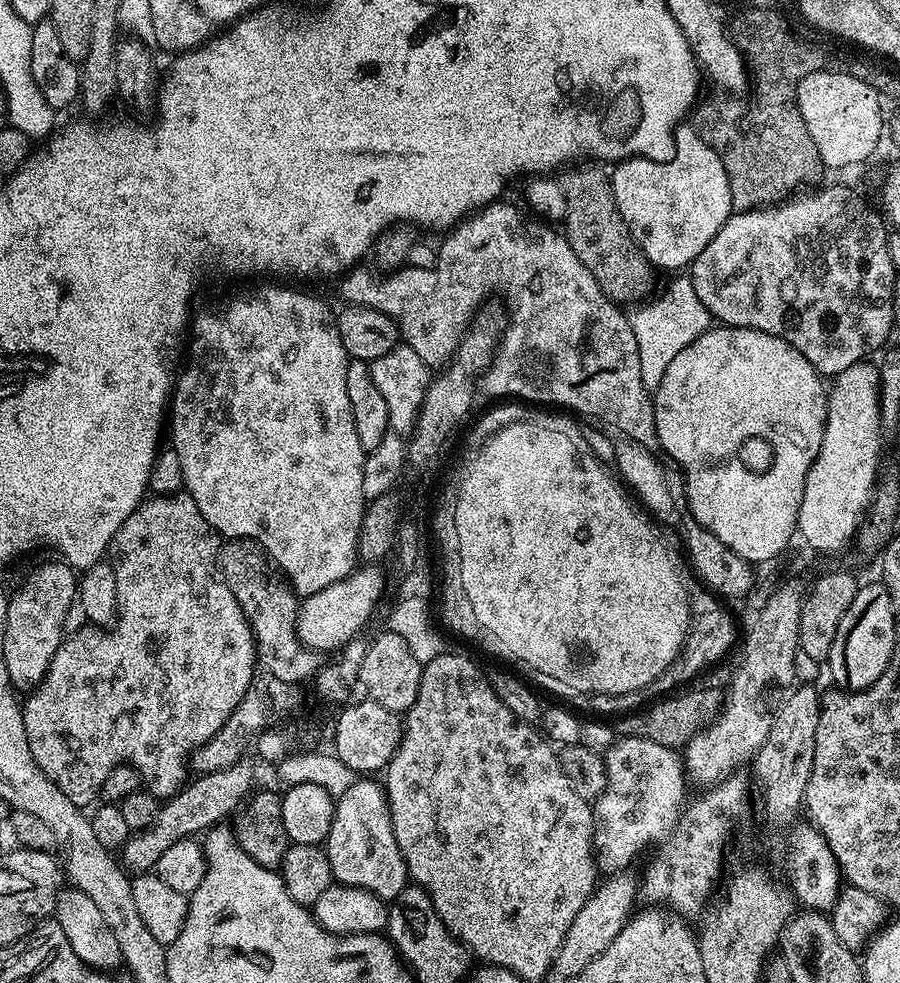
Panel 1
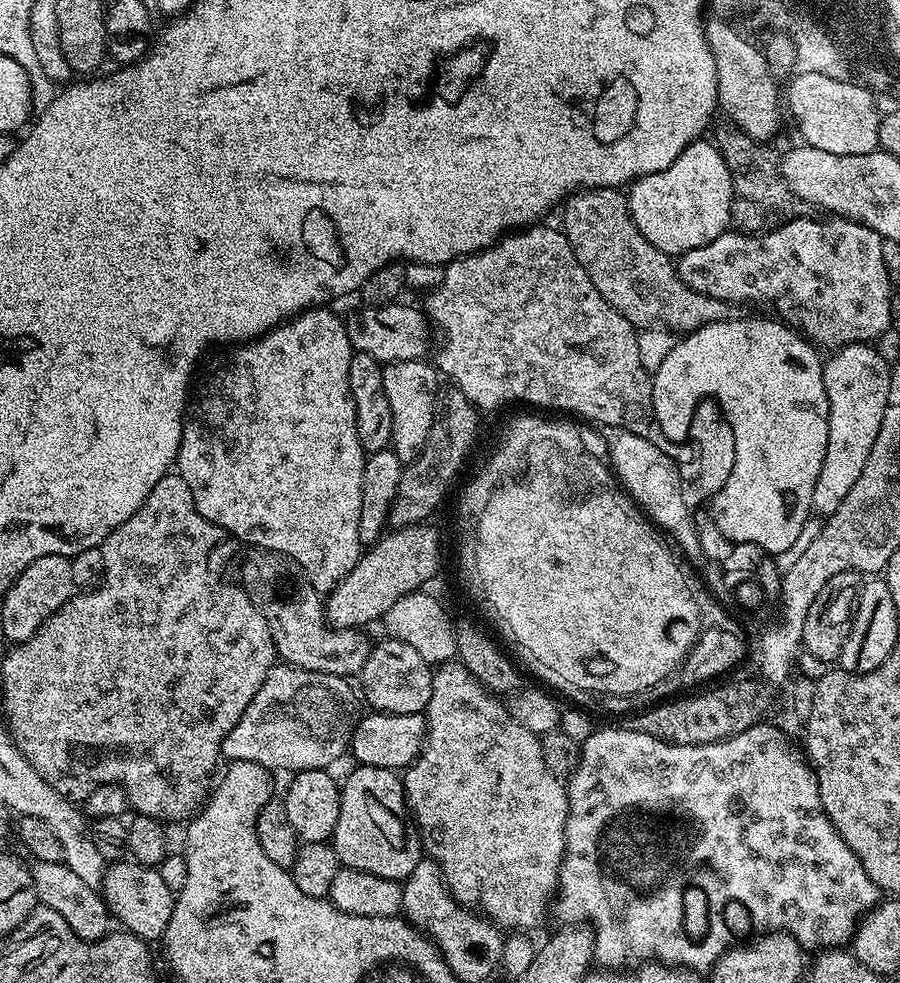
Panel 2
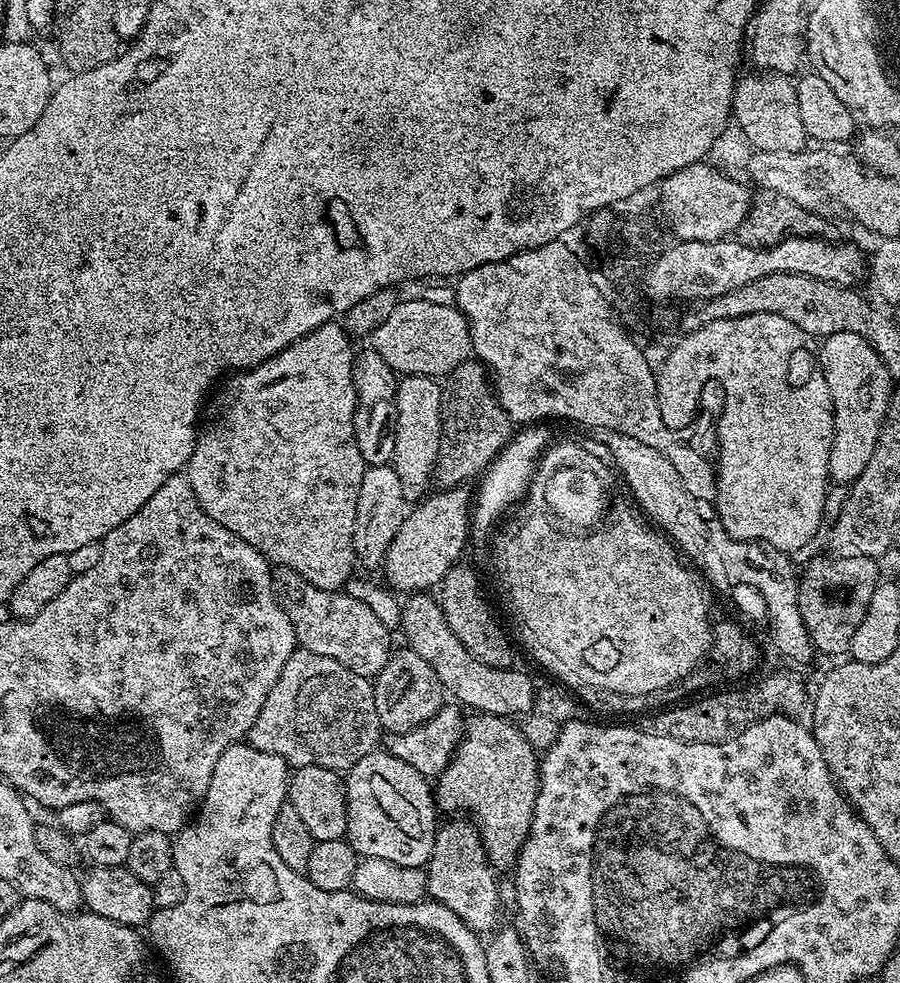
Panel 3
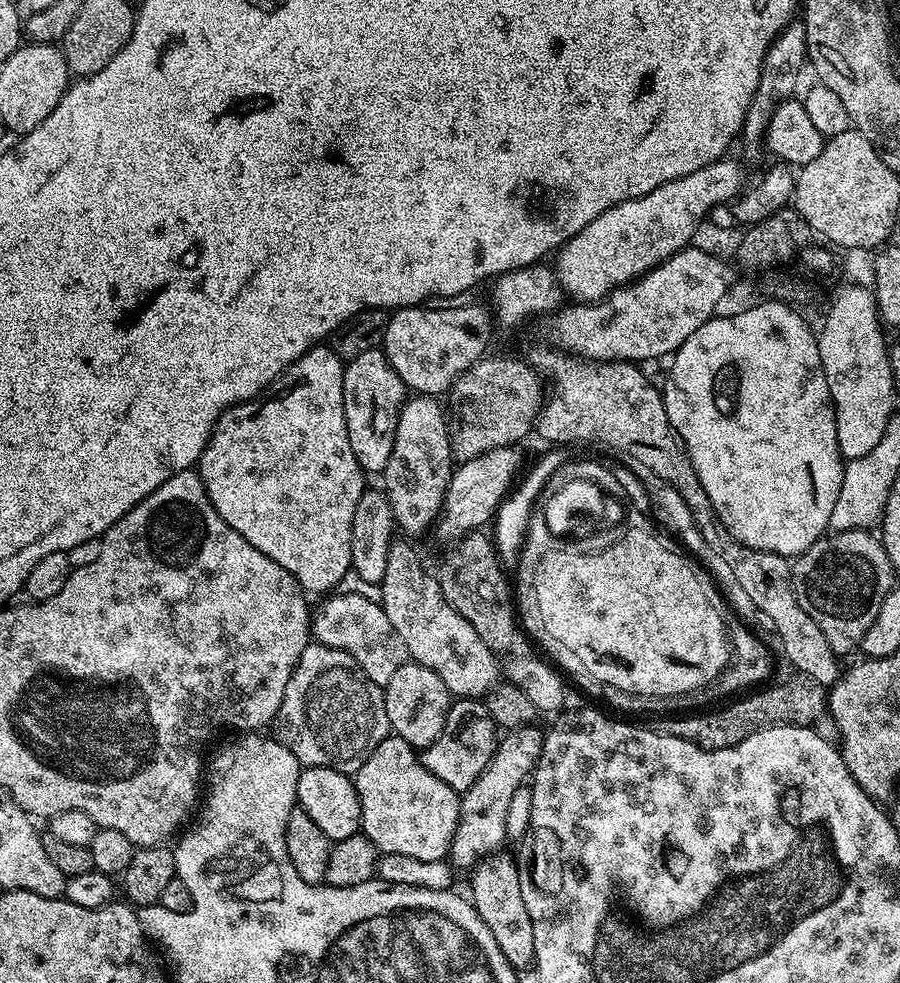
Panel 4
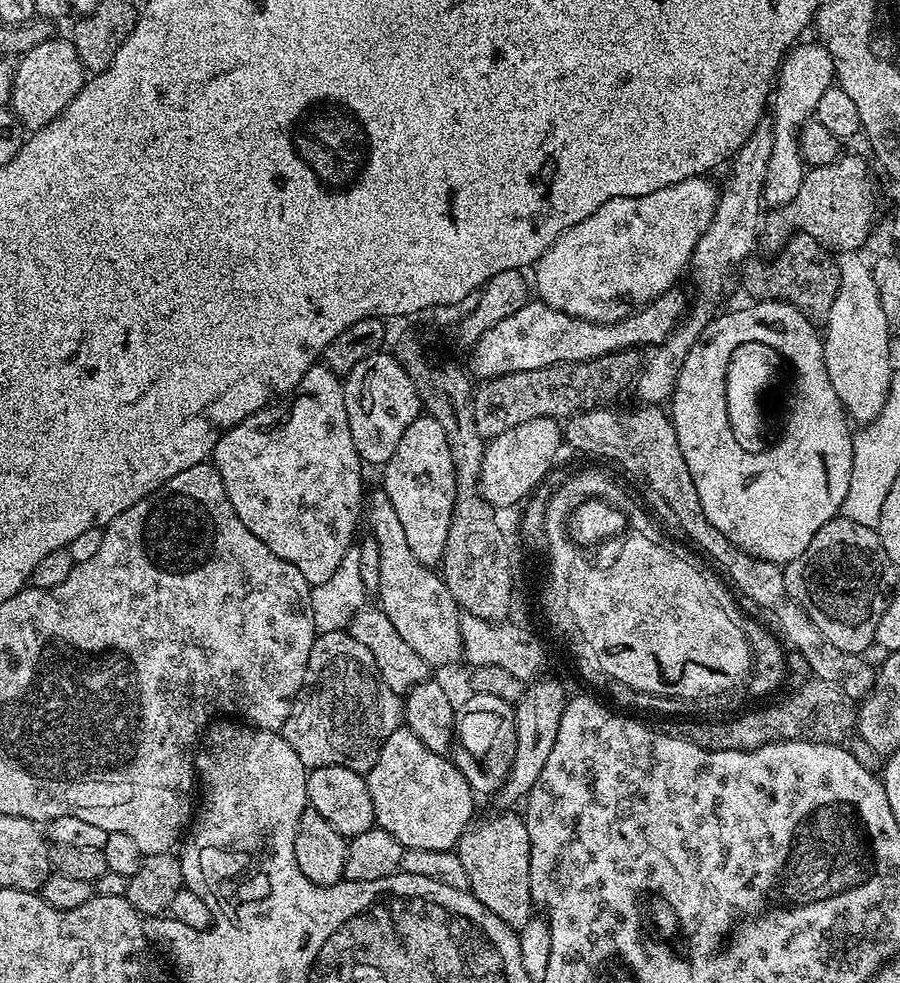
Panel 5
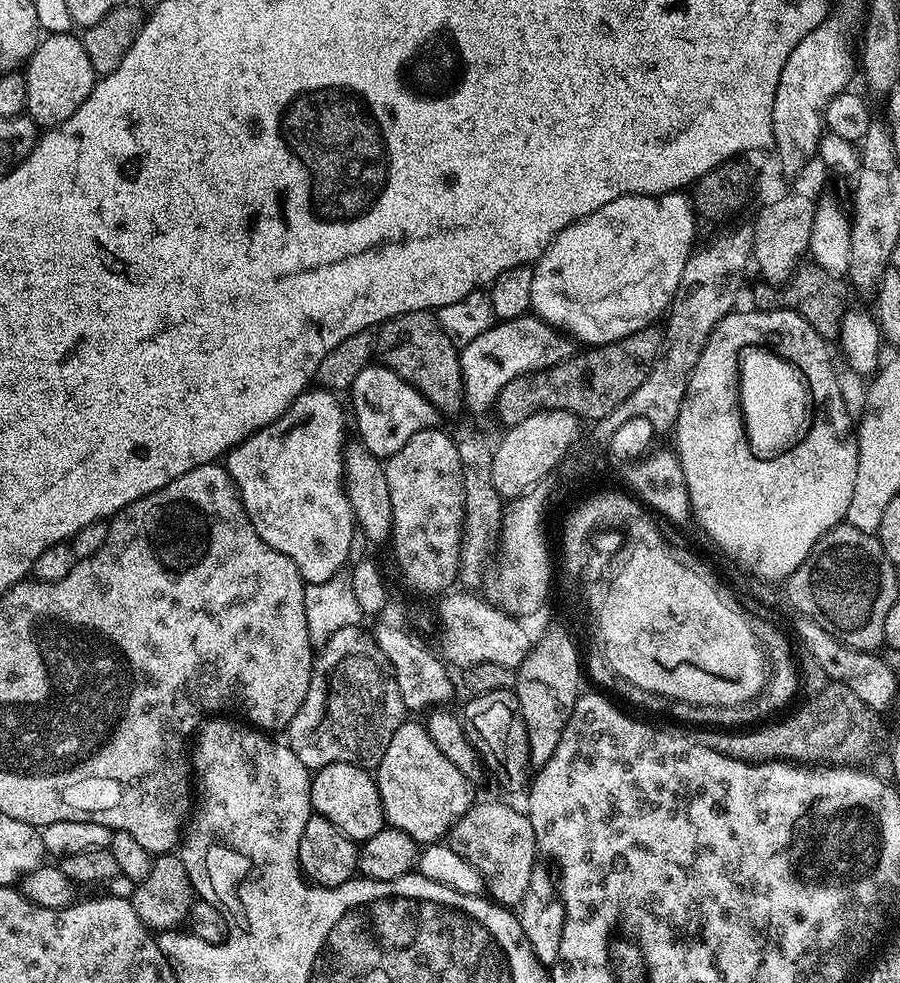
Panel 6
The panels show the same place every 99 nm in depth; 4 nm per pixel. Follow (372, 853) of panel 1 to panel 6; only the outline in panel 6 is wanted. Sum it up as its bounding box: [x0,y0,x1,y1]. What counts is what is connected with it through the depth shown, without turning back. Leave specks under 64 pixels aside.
[374,719,474,845]

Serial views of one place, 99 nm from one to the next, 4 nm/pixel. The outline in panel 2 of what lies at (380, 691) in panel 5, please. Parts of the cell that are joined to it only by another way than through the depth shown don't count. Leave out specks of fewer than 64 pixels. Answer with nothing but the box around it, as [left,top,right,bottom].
[220,663,358,774]

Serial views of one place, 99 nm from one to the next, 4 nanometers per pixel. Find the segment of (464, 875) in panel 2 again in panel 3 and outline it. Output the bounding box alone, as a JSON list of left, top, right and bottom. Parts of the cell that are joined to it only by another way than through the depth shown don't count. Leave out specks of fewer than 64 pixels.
[434,714,540,869]

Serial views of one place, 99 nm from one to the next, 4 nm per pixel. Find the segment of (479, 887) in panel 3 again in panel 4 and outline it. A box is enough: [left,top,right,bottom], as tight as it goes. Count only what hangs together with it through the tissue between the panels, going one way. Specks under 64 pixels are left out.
[448,726,544,870]

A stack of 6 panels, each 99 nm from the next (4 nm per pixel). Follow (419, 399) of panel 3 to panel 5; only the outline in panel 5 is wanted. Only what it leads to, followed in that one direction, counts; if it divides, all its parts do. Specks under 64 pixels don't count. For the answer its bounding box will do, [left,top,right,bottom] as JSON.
[382,414,456,566]

